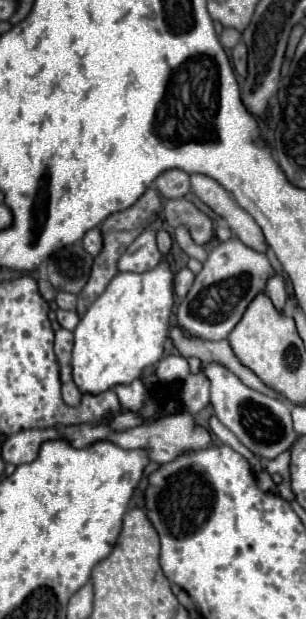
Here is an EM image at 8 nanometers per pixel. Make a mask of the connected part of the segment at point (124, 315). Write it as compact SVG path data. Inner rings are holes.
M160 263L146 273L118 273L74 329L70 365L80 393L100 395L118 385L130 385L148 367L156 365L168 337L172 305L174 291L168 263Z

